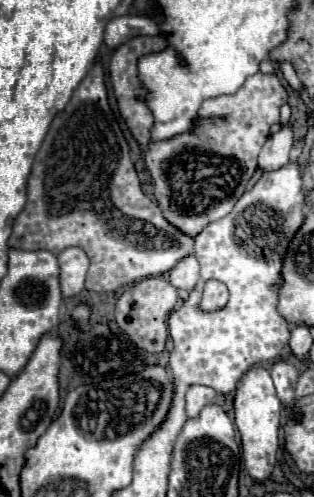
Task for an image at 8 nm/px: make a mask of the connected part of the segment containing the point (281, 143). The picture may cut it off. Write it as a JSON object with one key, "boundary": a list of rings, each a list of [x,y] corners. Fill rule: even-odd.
{"boundary":[[[286,124],[266,140],[266,144],[258,156],[258,166],[262,170],[282,168],[290,160],[288,156],[290,156],[292,142],[294,142],[294,132],[292,132],[292,126]]]}

